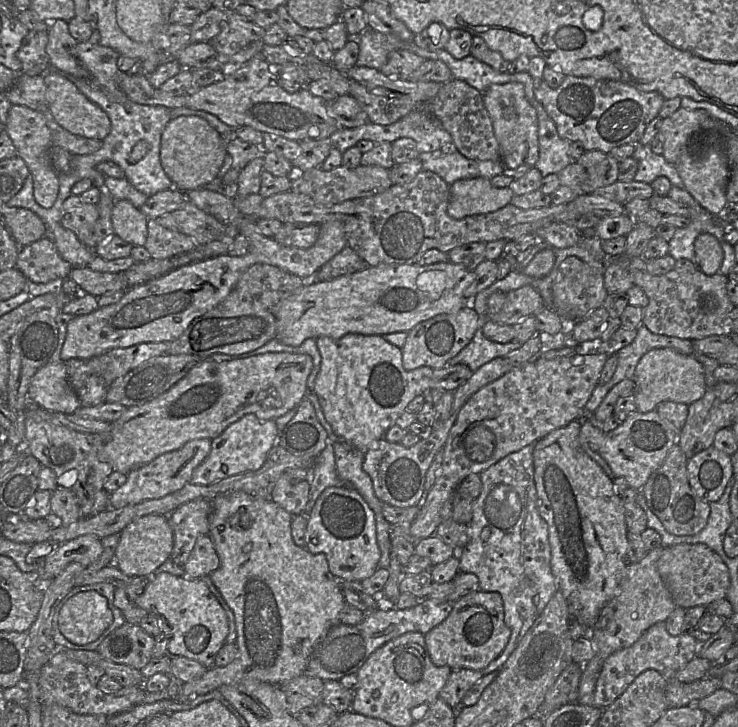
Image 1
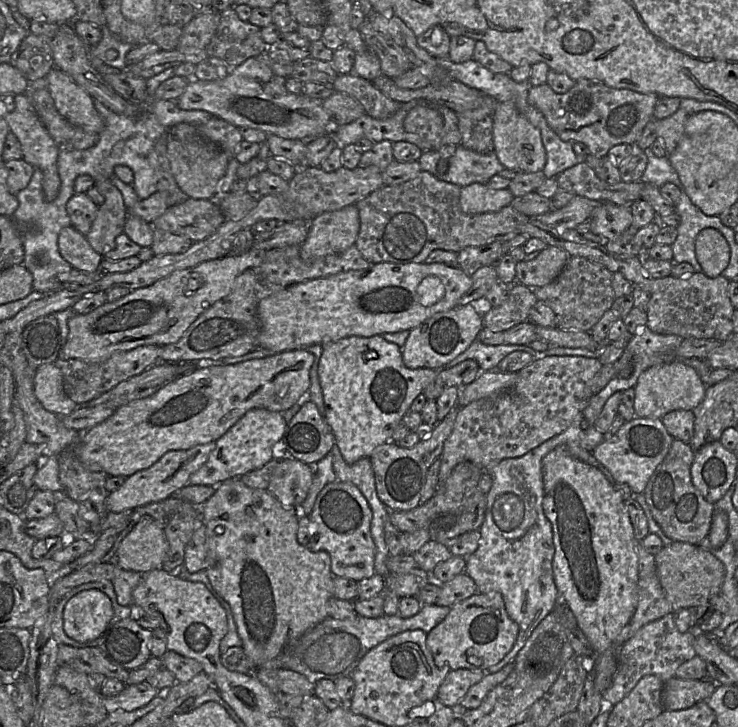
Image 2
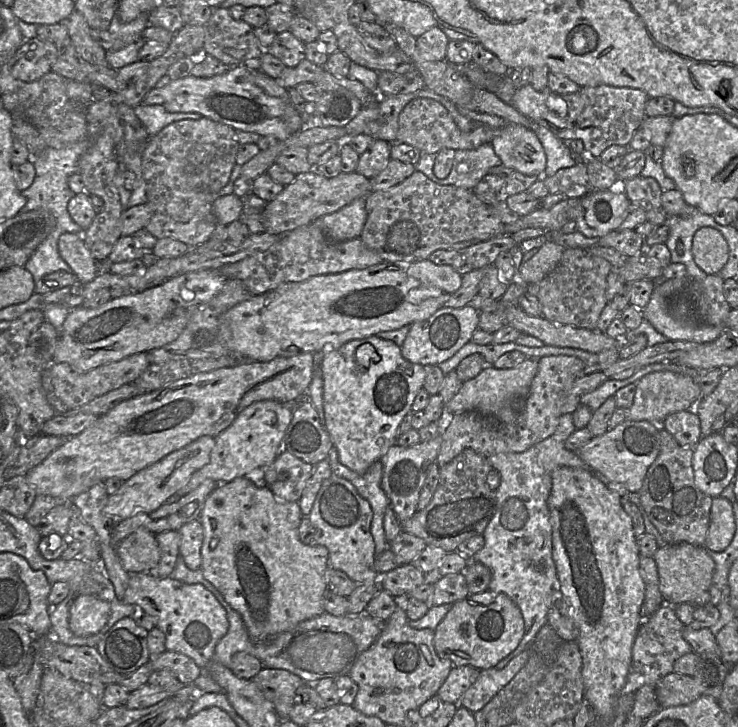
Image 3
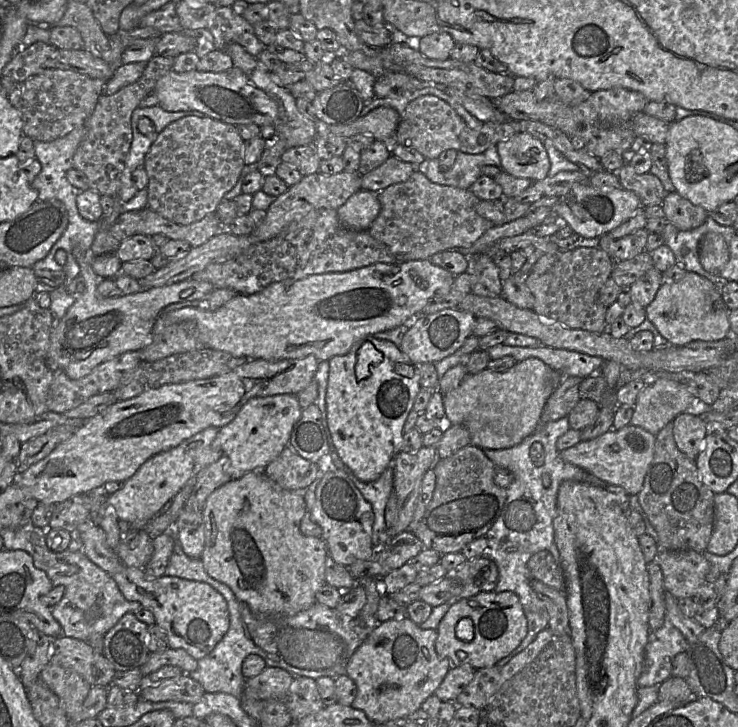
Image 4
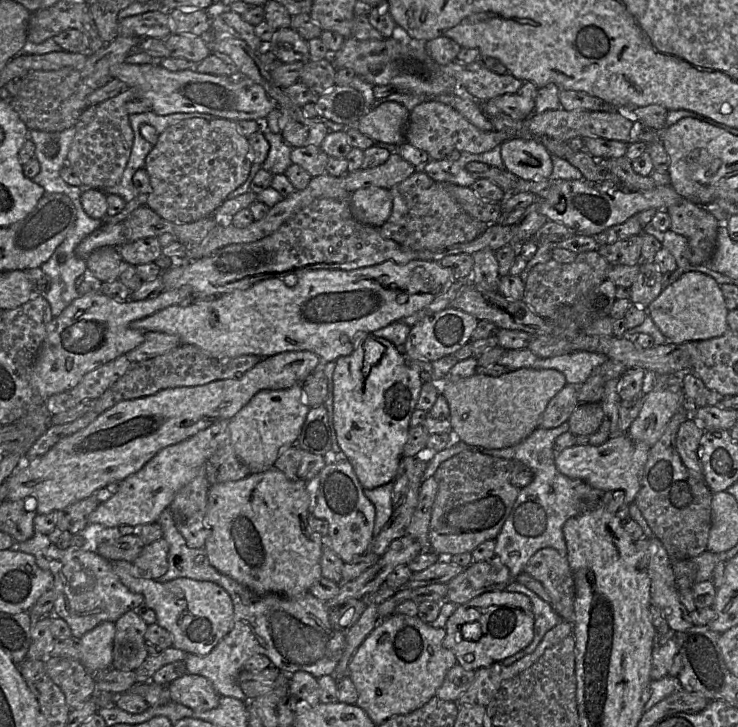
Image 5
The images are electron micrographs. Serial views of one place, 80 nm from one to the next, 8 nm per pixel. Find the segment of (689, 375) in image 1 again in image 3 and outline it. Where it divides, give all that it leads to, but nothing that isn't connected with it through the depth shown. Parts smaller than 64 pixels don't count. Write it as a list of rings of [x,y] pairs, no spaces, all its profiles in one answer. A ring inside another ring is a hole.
[[[671,371],[652,372],[636,383],[634,401],[629,409],[628,418],[633,421],[649,421],[661,424],[672,413],[693,410],[701,400],[701,390],[692,378]]]

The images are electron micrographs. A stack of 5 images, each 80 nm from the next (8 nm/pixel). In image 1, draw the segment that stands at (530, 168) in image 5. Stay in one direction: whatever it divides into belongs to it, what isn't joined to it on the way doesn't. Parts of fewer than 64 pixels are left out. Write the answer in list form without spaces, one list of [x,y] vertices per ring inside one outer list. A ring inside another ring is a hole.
[[[520,82],[492,84],[483,93],[483,99],[492,120],[504,168],[534,167],[539,158],[538,119],[535,108],[525,96],[524,85]]]

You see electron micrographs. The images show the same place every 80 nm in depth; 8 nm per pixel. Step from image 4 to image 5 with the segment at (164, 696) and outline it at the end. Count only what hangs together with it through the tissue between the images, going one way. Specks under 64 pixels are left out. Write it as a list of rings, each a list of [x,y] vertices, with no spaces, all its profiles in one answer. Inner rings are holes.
[[[184,674],[168,684],[171,702],[190,707],[193,711],[206,711],[218,706],[220,695],[205,677]]]

